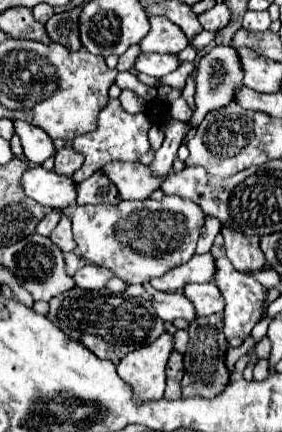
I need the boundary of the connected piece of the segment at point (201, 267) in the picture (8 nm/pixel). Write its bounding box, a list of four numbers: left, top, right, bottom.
[153,253,217,291]

